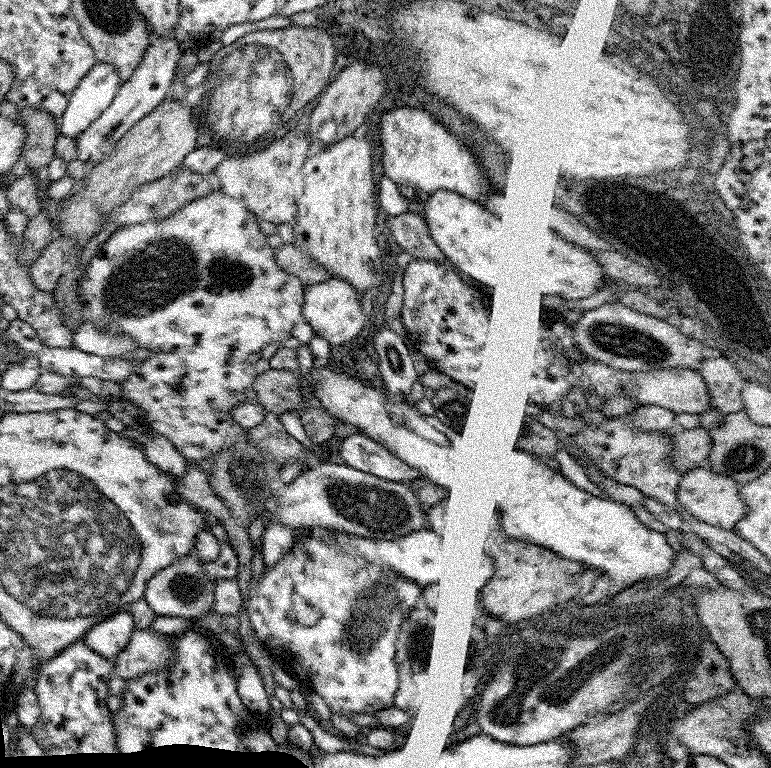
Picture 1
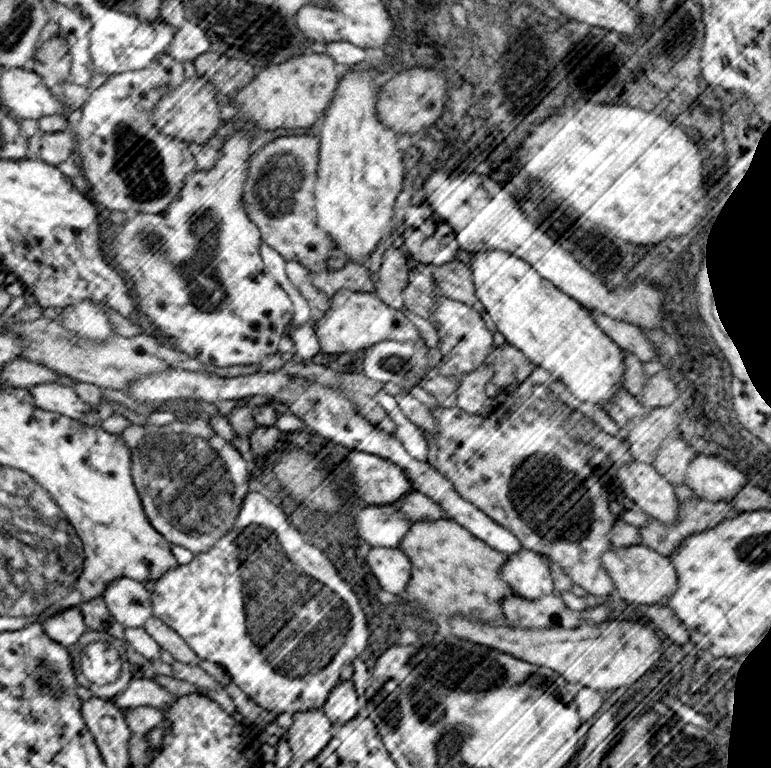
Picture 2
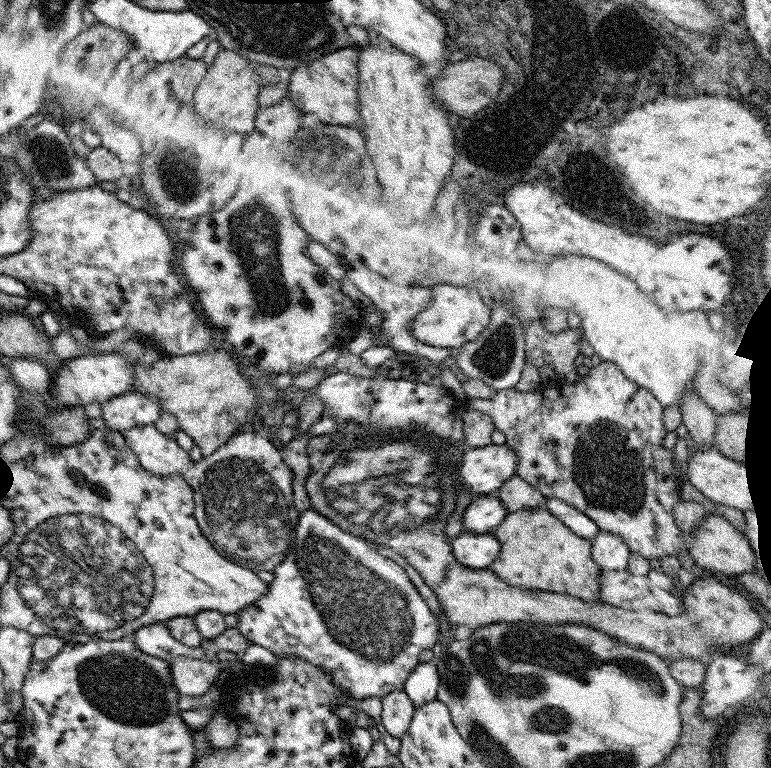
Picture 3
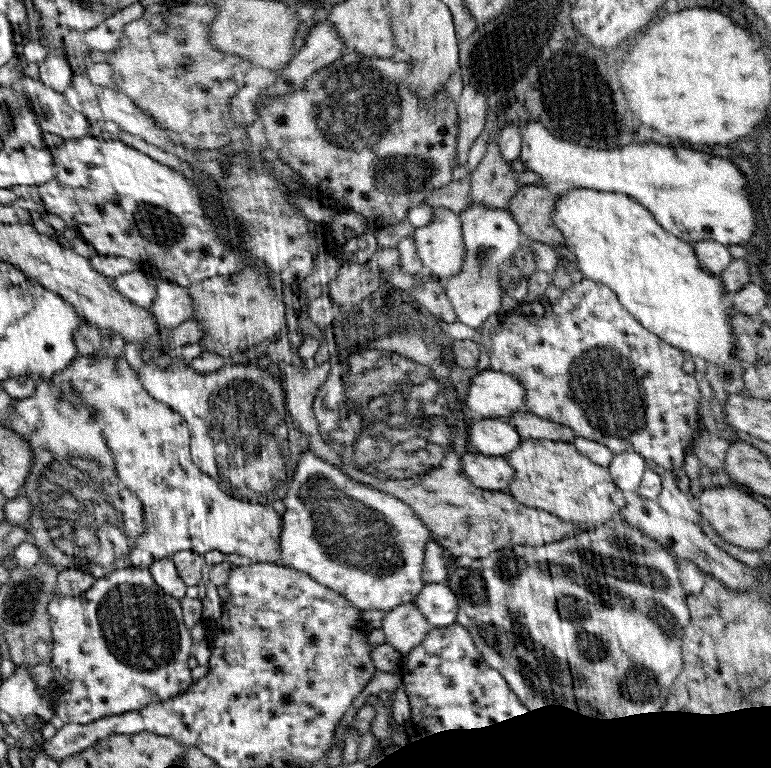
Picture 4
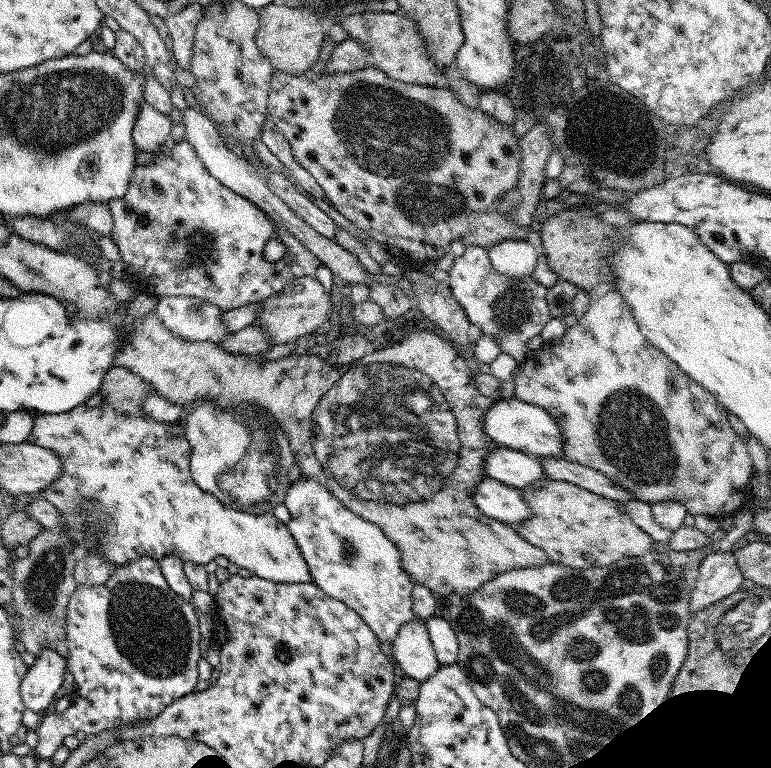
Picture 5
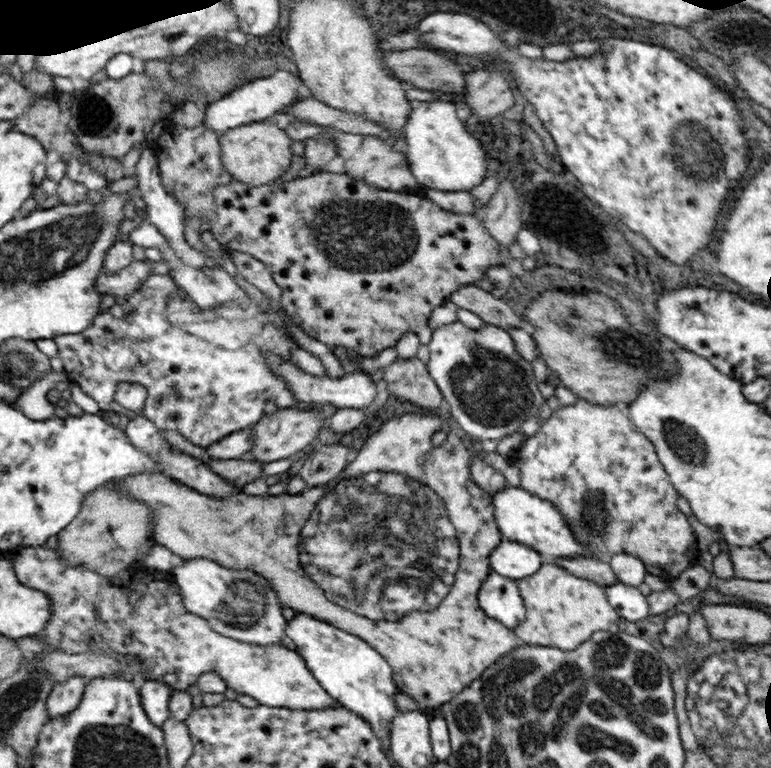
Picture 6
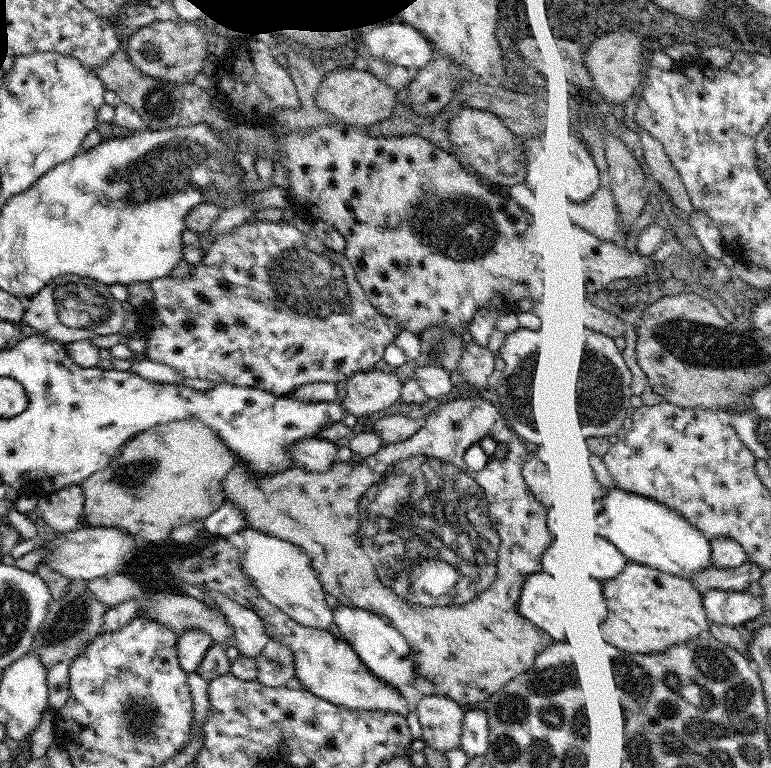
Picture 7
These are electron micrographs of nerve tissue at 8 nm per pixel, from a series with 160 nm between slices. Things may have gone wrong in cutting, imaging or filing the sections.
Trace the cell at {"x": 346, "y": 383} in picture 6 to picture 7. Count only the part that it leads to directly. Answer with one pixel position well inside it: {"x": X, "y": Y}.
{"x": 433, "y": 381}

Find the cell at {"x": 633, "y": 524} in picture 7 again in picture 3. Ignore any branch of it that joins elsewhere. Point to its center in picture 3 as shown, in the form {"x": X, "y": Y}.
{"x": 488, "y": 469}

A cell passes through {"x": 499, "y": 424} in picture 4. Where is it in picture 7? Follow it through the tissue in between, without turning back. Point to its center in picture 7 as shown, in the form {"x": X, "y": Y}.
{"x": 596, "y": 558}

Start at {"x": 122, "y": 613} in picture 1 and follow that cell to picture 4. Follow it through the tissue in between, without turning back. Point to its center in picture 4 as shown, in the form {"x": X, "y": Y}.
{"x": 164, "y": 572}

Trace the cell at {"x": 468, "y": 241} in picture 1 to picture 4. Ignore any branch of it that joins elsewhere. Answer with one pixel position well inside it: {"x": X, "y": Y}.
{"x": 661, "y": 283}

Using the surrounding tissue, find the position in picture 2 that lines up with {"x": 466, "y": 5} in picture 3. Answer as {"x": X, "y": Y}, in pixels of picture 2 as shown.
{"x": 439, "y": 6}

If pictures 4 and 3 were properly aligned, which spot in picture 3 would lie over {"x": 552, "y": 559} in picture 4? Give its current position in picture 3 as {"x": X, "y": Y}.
{"x": 538, "y": 635}

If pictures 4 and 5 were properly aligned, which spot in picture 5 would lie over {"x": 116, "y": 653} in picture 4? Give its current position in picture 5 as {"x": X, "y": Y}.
{"x": 132, "y": 663}

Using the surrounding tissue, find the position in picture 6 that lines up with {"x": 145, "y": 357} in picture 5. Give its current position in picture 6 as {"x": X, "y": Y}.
{"x": 112, "y": 484}

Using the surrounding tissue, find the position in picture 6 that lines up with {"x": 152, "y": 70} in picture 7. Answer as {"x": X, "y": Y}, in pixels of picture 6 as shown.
{"x": 92, "y": 132}

